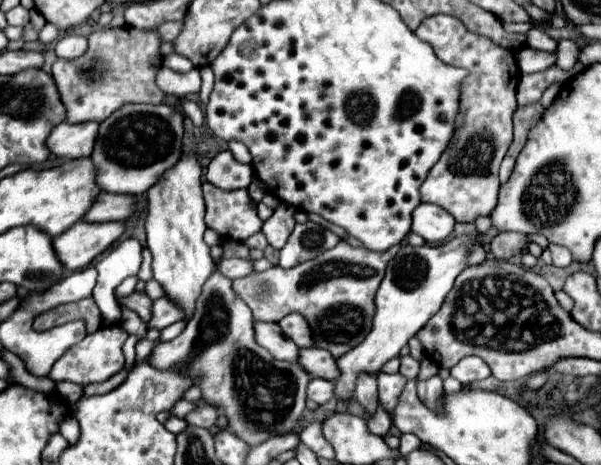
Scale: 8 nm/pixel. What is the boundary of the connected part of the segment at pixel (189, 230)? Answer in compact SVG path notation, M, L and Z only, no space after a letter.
M196 153L182 155L180 161L166 171L156 185L148 189L148 213L146 235L148 249L152 251L154 279L162 283L166 295L186 313L186 319L194 313L194 303L200 295L202 283L214 273L216 265L210 257L210 247L202 235L204 223L204 195L202 195L202 165Z

